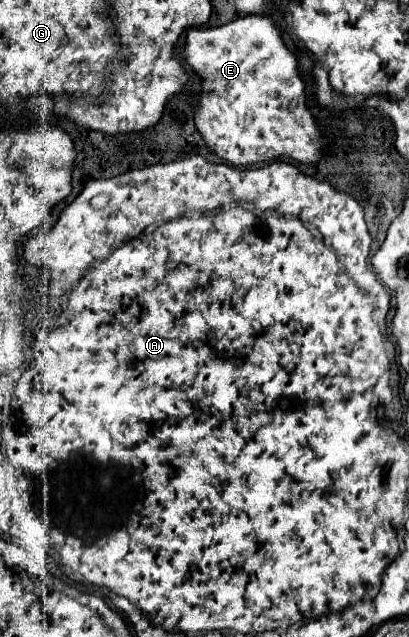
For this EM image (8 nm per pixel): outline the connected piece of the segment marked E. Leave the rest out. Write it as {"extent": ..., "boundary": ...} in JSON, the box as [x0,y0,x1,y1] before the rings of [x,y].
{"extent":[186,16,322,166],"boundary":[[[244,16],[244,18],[238,18],[230,24],[224,24],[224,26],[218,26],[218,28],[192,28],[186,36],[186,62],[194,68],[194,72],[204,80],[202,82],[202,100],[198,102],[198,108],[196,108],[196,128],[198,132],[204,136],[206,144],[224,160],[228,160],[230,164],[234,166],[248,166],[248,164],[258,164],[258,162],[268,162],[272,158],[278,158],[278,156],[290,156],[298,162],[306,162],[306,164],[316,164],[320,154],[322,154],[322,144],[320,144],[320,130],[306,106],[305,87],[301,79],[300,73],[297,68],[297,60],[294,58],[294,54],[284,46],[282,38],[280,38],[280,32],[278,28],[272,24],[272,20],[268,18],[262,18],[262,16]]]}

